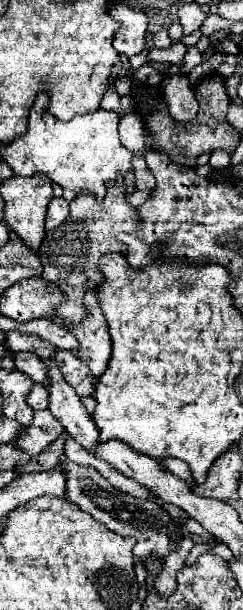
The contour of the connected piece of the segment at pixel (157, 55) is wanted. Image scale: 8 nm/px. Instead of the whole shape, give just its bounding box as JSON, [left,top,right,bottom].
[150,41,188,65]

